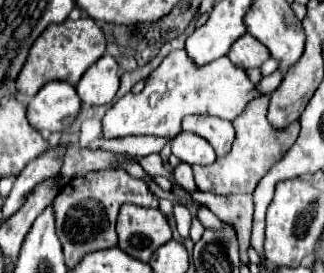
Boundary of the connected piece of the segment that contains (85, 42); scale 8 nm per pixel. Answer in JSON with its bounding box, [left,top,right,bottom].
[17,17,105,97]

